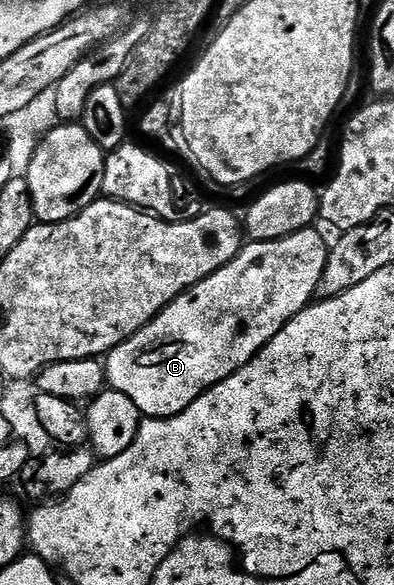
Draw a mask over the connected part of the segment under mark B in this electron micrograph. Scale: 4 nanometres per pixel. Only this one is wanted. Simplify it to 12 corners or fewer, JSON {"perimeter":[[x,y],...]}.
{"perimeter":[[316,229],[249,241],[103,361],[178,417],[316,296]]}

